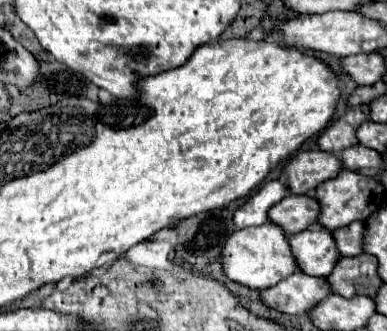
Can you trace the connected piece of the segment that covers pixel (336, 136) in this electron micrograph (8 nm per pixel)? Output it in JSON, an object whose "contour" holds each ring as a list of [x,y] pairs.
{"contour":[[[356,106],[356,108],[348,110],[344,116],[340,116],[338,120],[334,120],[332,126],[328,126],[324,130],[324,134],[318,138],[320,150],[340,154],[346,148],[356,146],[358,144],[356,130],[360,128],[360,122],[370,120],[370,110],[368,108],[370,106]]]}

